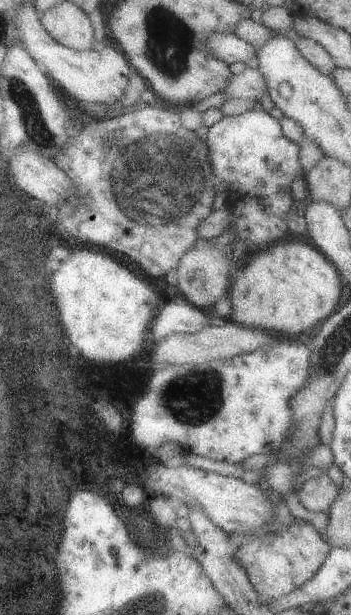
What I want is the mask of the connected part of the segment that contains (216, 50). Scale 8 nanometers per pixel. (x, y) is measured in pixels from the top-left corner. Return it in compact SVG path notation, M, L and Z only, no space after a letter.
M209 33L205 39L205 49L215 57L225 61L227 65L243 61L249 61L255 57L256 49L253 45L245 43L234 33Z

